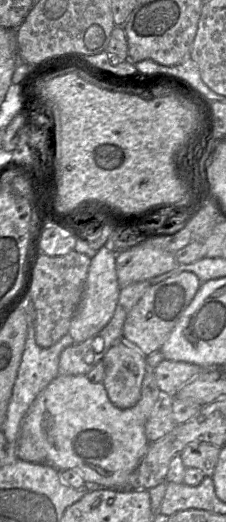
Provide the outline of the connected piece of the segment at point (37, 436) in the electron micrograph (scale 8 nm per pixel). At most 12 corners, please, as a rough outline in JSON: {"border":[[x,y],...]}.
{"border":[[148,366],[133,407],[57,375],[20,435],[86,490],[126,490],[164,401]]}

